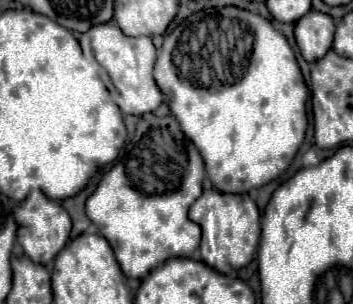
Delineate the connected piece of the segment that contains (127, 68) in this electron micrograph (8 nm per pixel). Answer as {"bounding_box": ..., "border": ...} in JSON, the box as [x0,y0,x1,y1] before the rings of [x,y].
{"bounding_box":[79,22,163,116],"border":[[[107,22],[107,24],[99,24],[91,30],[87,30],[85,34],[81,34],[79,42],[81,42],[85,58],[95,60],[101,66],[101,70],[109,76],[109,80],[113,82],[113,86],[125,100],[123,114],[141,116],[145,112],[153,112],[163,102],[163,94],[159,92],[159,86],[153,80],[155,46],[149,36],[129,38],[119,30],[119,26],[115,22]]]}

